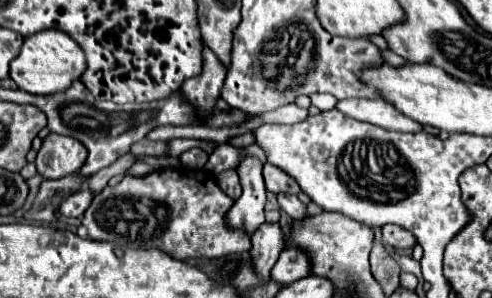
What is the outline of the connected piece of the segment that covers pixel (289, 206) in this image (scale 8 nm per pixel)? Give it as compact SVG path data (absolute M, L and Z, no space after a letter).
M277 193L277 201L279 201L279 207L293 219L303 219L305 217L305 205L301 205L299 197L297 195L291 195L291 193Z

